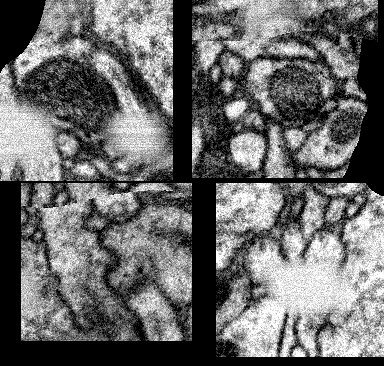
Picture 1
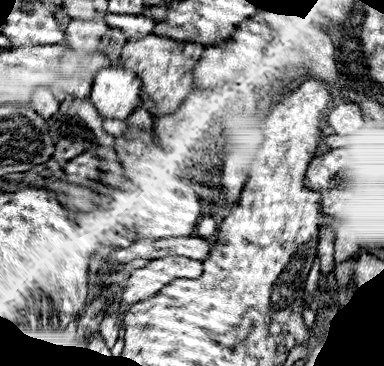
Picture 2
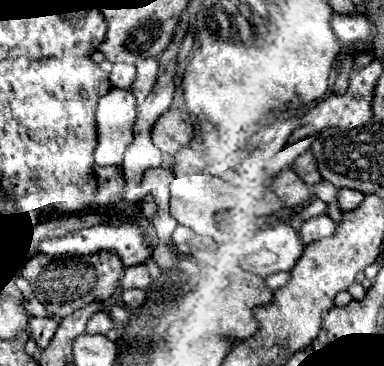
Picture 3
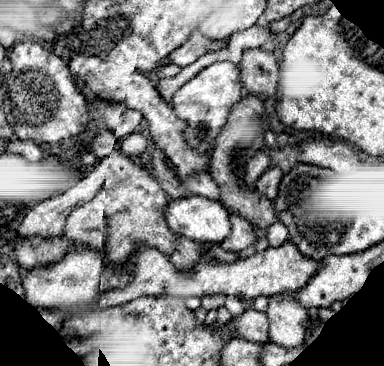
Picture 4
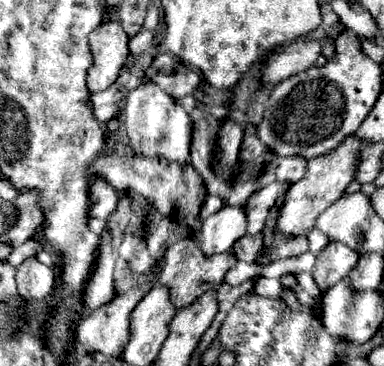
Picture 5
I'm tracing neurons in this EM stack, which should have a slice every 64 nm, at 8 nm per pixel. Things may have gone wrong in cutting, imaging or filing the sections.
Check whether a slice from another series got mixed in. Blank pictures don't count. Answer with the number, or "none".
none

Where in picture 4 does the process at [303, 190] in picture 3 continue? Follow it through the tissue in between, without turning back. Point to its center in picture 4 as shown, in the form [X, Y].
[261, 161]

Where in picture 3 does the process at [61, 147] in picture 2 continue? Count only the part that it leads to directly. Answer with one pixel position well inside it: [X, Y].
[305, 166]

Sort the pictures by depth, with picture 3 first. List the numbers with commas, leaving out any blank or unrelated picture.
3, 1, 4, 5, 2

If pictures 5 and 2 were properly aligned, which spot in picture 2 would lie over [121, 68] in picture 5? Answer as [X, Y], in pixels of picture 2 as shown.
[158, 261]

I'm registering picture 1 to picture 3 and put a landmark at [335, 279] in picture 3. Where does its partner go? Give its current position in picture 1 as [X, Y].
[55, 216]

